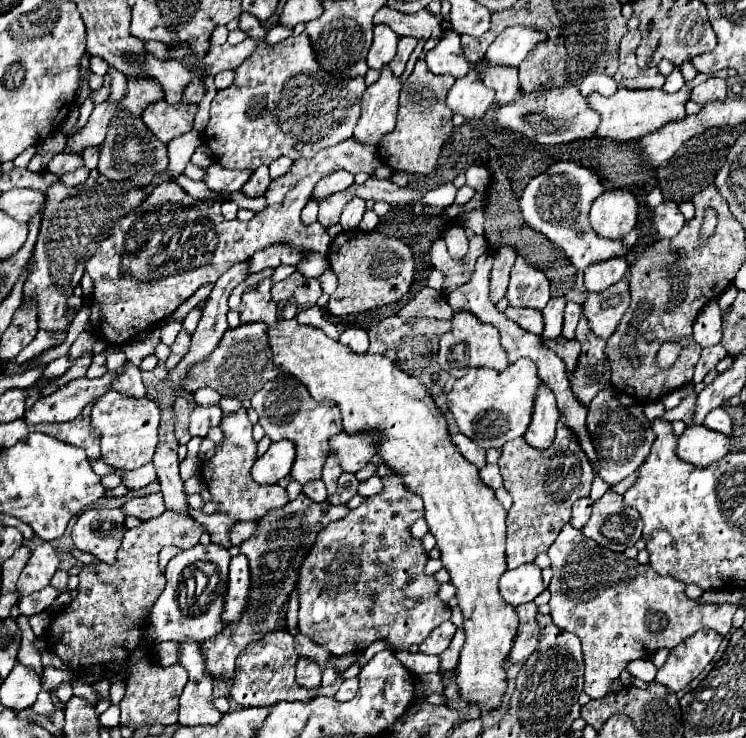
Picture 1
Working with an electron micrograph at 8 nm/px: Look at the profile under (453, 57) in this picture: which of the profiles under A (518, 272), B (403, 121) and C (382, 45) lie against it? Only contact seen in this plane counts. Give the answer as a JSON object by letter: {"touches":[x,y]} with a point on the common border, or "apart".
{"A":"apart","B":{"touches":[436,73]},"C":"apart"}

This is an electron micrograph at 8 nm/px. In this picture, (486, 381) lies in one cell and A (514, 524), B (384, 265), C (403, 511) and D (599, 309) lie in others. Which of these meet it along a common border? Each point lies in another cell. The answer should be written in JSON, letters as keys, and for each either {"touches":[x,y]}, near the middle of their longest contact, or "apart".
{"A":{"touches":[511,440]},"B":"apart","C":"apart","D":"apart"}

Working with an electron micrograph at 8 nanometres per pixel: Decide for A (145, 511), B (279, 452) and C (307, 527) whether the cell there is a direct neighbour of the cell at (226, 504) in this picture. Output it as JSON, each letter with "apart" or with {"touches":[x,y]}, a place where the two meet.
{"A":"apart","B":{"touches":[253,478]},"C":{"touches":[273,509]}}

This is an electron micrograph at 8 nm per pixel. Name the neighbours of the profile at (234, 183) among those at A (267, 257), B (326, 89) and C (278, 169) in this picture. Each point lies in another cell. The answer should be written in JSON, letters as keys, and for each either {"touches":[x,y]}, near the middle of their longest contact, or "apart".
{"A":"apart","B":{"touches":[232,169]},"C":"apart"}

